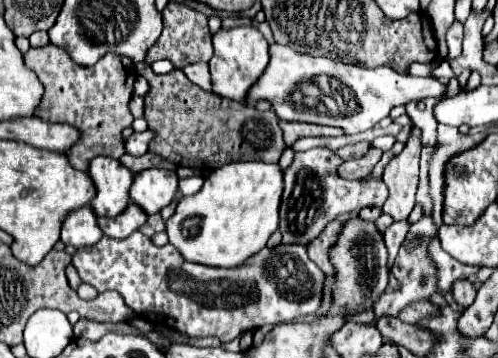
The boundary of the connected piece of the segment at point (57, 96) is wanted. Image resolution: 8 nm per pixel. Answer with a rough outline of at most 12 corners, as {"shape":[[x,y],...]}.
{"shape":[[48,43],[24,55],[44,85],[34,117],[68,123],[66,151],[86,171],[120,159],[136,69],[104,55],[76,65]]}

